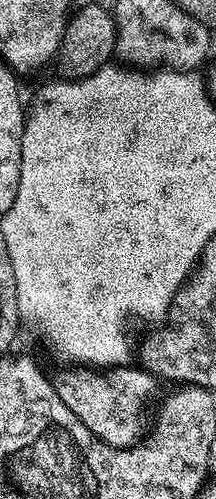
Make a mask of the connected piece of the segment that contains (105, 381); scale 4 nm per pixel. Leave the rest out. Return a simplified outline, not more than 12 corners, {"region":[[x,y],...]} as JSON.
{"region":[[77,365],[55,393],[99,441],[130,447],[153,395],[137,365]]}

